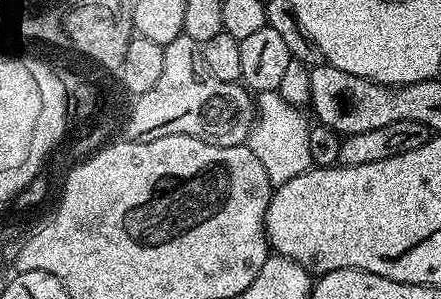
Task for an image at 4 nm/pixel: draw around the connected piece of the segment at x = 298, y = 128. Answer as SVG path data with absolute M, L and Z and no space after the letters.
M277 91L257 94L257 127L251 129L248 144L256 155L256 159L260 159L264 171L268 171L271 186L277 187L288 183L288 179L296 179L296 175L311 168L312 162L308 151L311 122L306 121L306 117L302 113L305 112L299 106L286 105L284 99L280 99Z

